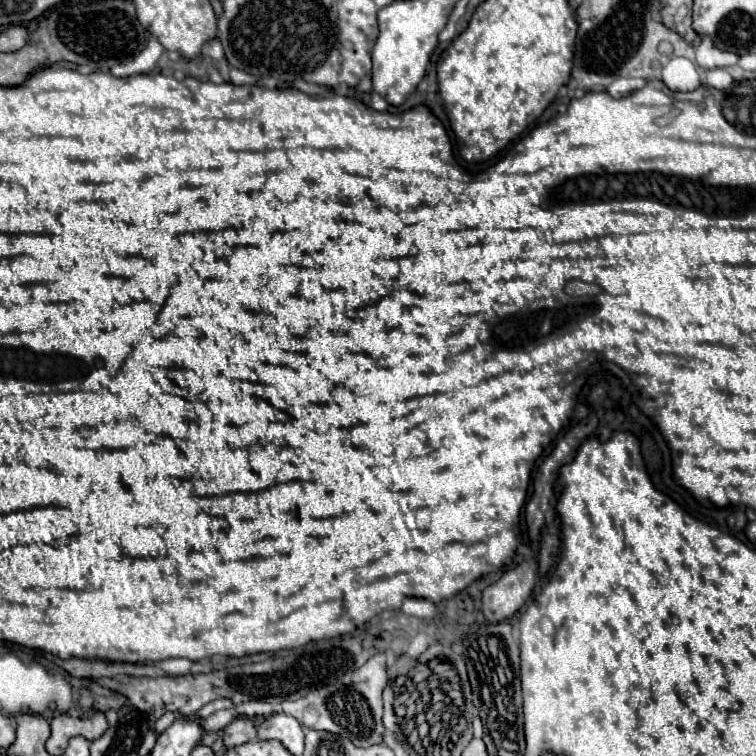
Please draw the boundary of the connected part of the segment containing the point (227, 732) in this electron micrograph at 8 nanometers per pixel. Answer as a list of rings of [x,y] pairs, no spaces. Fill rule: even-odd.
[[[236,717],[226,729],[224,729],[224,745],[226,747],[234,747],[234,745],[242,745],[248,741],[256,741],[258,733],[256,733],[256,723],[248,717]]]

